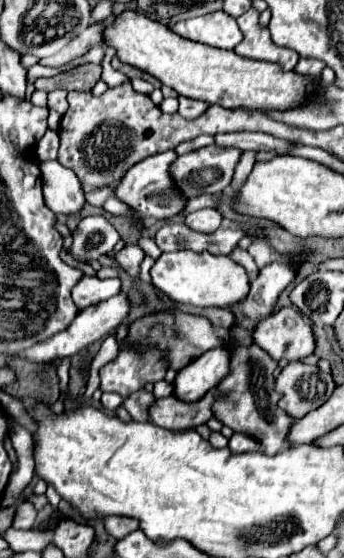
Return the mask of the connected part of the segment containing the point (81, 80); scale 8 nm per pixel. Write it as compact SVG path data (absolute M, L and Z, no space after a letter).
M83 64L79 68L75 68L73 72L65 74L65 76L57 76L57 78L37 78L35 80L35 88L43 90L43 92L51 92L55 88L63 88L63 90L81 90L81 92L89 92L95 82L101 78L101 66L99 64Z

